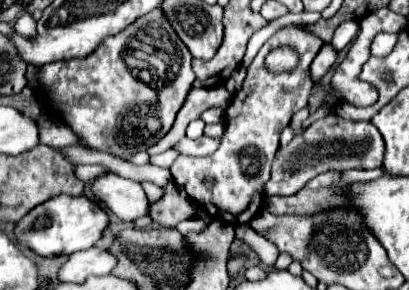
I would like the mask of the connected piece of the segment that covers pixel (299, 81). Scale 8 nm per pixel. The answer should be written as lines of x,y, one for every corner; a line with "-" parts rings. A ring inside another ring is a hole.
295,25
279,29
257,53
253,63
247,67
247,77
243,89
233,95
231,107
225,111
225,133
223,143
213,155
207,157
187,157
179,155
171,165
171,175
177,185
181,185
195,203
205,209
213,219
227,221
231,225
249,223
261,209
261,191
271,173
271,161
279,147
279,135
291,115
307,105
311,93
309,63
321,49
323,41
311,33
297,29
-
273,47
295,47
299,51
299,67
285,75
275,75
265,67
265,55
-
205,181
213,181
207,185

